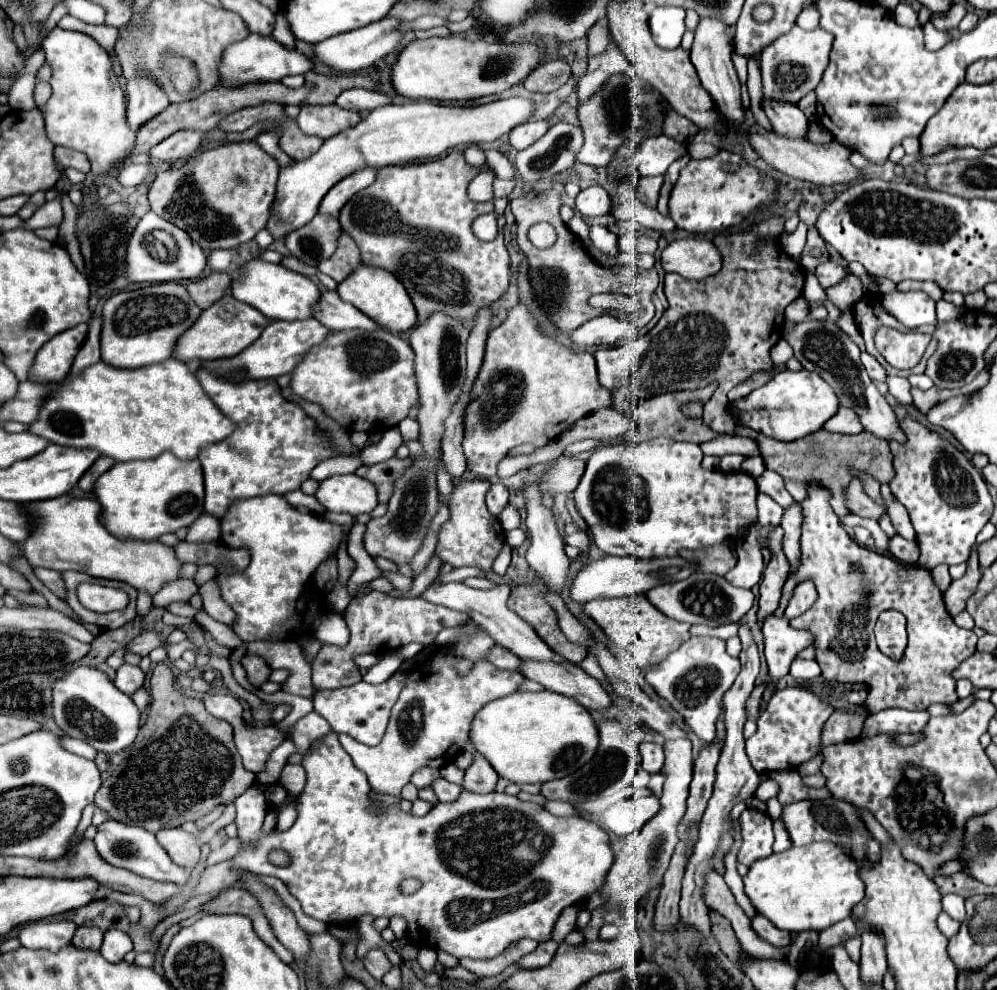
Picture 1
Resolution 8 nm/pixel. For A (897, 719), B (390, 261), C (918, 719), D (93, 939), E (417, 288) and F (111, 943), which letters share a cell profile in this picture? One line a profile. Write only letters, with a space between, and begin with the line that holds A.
A C
B E
D
F

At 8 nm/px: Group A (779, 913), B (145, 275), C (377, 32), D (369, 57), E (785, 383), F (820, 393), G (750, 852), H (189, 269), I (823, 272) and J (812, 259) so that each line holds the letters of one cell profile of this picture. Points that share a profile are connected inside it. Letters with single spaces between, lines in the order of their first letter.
A
B H
C D
E F
G
I
J

